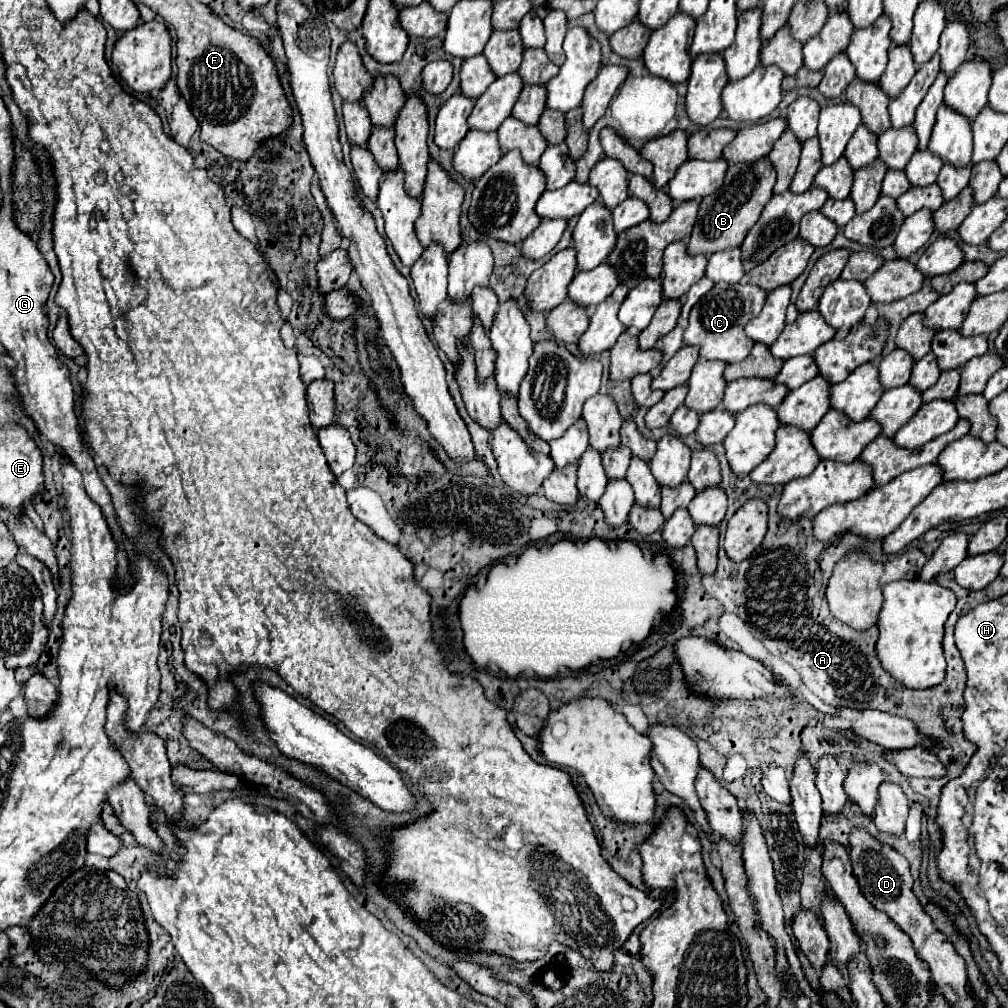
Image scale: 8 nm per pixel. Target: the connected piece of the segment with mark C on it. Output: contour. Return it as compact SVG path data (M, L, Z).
M717 283L707 295L703 295L689 313L689 325L685 329L685 343L701 347L701 359L719 359L725 363L743 361L753 349L753 339L745 335L745 325L765 305L767 291L753 287L751 283Z

